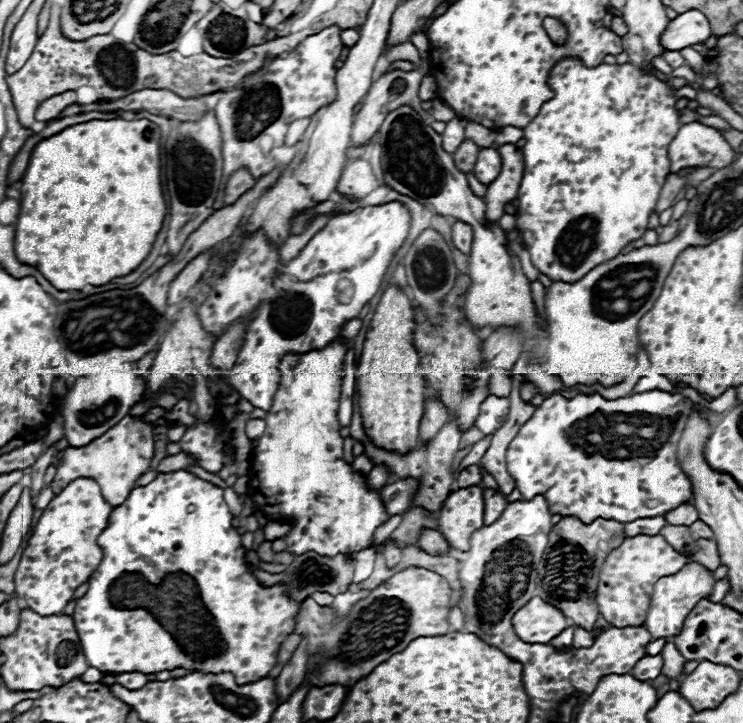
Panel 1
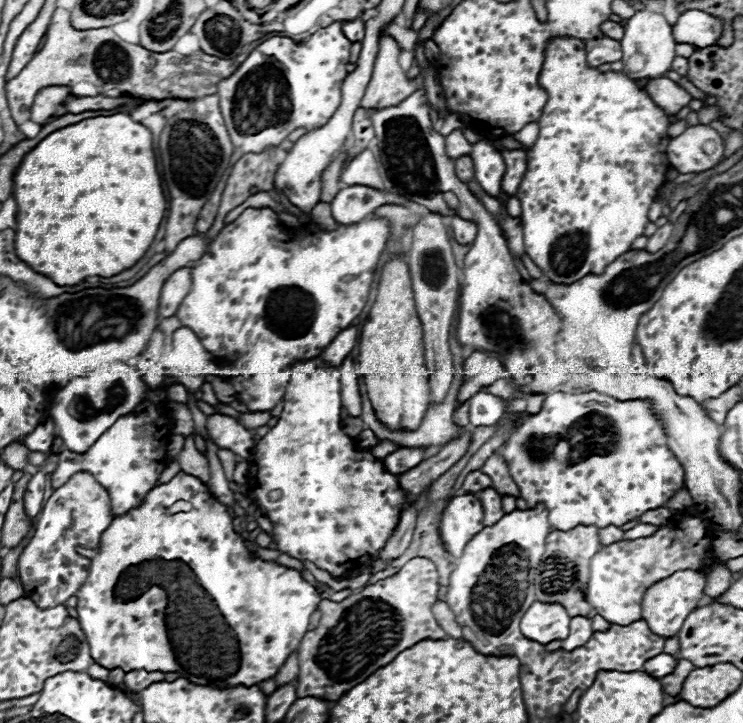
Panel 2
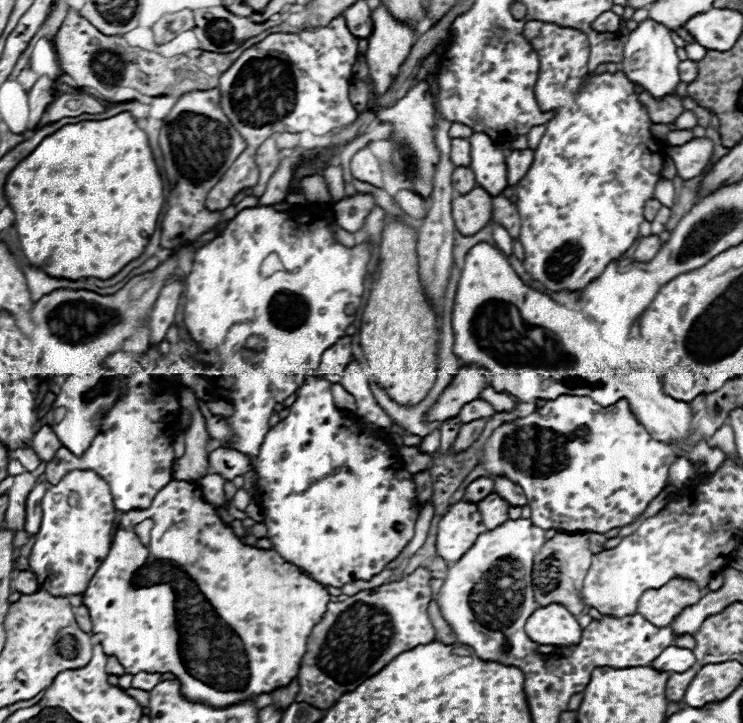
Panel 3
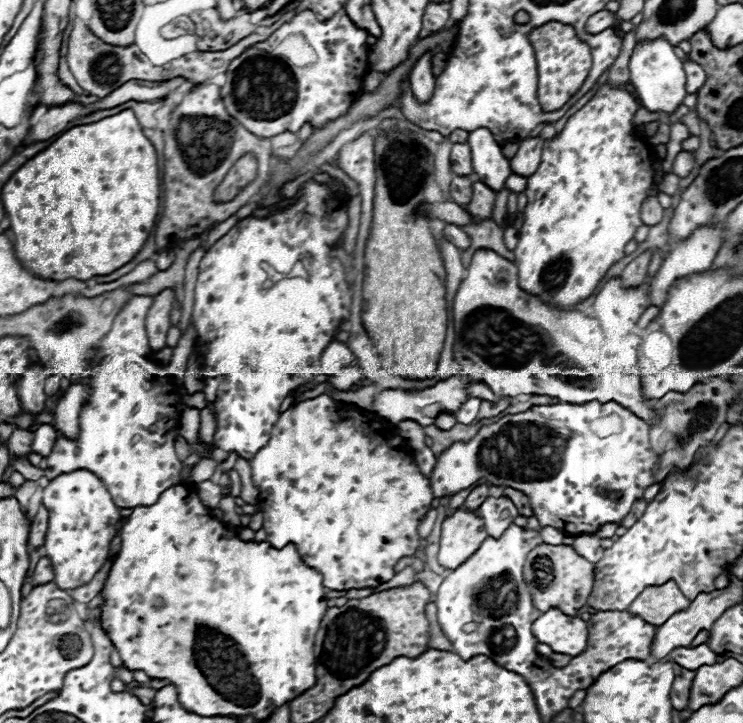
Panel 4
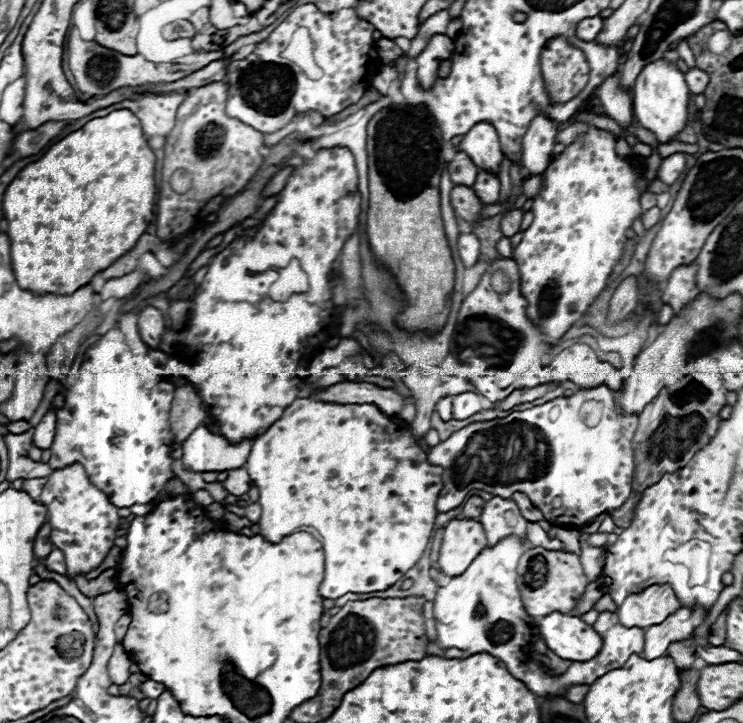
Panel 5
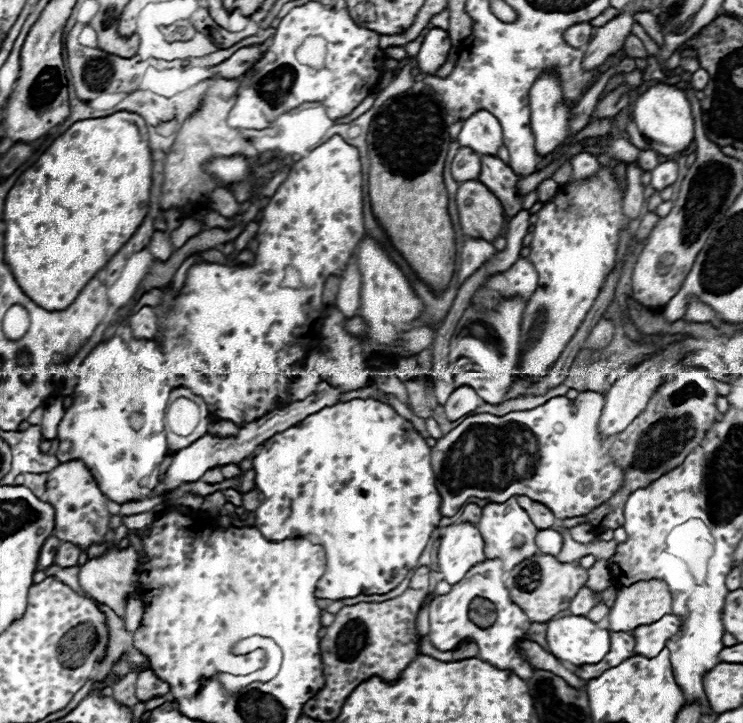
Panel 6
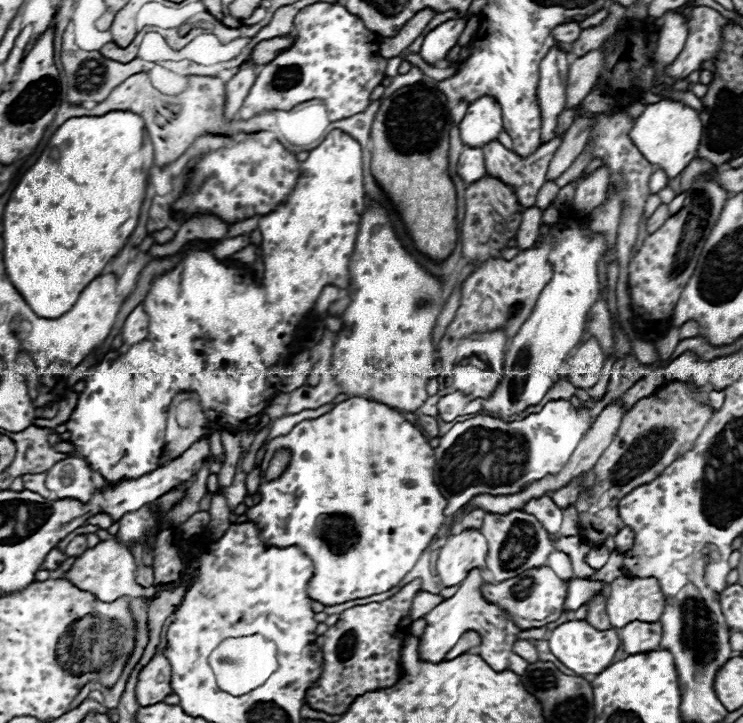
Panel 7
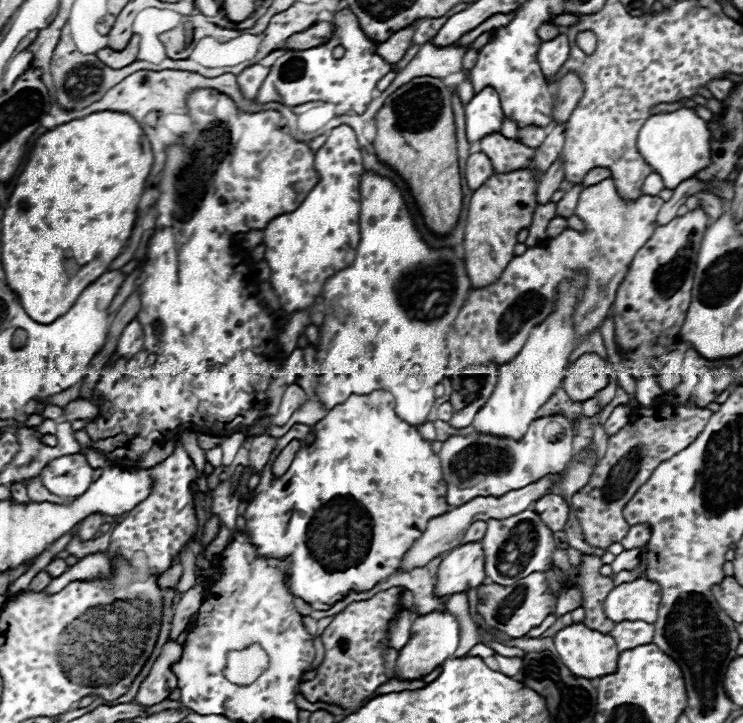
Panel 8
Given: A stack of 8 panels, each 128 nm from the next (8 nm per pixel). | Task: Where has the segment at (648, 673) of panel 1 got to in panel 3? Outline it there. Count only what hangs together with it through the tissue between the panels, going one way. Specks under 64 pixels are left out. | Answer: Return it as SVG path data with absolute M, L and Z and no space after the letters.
M668 646L656 660L652 660L652 668L660 672L686 672L696 664L696 656L688 648Z

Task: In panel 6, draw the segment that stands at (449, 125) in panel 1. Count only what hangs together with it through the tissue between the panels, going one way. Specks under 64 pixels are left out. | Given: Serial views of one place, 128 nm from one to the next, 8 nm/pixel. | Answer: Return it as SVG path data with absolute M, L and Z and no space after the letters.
M460 148L452 160L452 176L456 182L476 180L480 176L480 156L472 148Z

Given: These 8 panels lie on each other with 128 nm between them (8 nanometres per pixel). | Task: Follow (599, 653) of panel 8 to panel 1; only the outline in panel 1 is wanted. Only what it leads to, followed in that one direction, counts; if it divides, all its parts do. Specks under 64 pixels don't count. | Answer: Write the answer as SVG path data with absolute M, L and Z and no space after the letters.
M534 596L524 608L514 614L512 624L516 636L530 644L548 644L570 626L568 618L558 608L552 608L552 604L544 602L538 596Z

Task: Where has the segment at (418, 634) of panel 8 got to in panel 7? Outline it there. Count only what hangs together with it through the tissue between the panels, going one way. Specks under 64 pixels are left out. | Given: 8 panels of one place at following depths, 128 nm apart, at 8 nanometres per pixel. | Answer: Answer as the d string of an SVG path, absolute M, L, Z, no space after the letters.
M476 570L476 572L470 572L460 590L444 600L442 604L438 604L434 610L430 610L424 620L426 620L426 628L424 628L424 634L420 636L420 642L418 642L418 656L420 660L426 660L426 662L440 662L446 658L446 654L452 650L452 646L458 642L458 638L466 632L466 630L476 630L480 636L482 636L482 658L488 662L488 666L496 672L502 672L502 670L512 670L514 674L522 676L524 670L528 668L528 662L520 656L516 656L512 650L512 644L516 640L516 634L520 632L510 620L508 620L508 614L504 614L504 610L500 610L498 606L486 602L480 594L480 586L482 586L482 572Z

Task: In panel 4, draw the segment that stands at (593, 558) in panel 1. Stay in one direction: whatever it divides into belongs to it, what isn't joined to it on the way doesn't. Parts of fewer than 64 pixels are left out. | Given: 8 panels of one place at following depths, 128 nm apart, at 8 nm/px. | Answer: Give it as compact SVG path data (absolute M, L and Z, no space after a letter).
M542 544L528 554L524 580L528 580L528 590L532 592L532 604L536 604L540 612L558 608L568 616L576 616L578 610L586 606L588 596L592 594L594 566L586 562L572 546Z

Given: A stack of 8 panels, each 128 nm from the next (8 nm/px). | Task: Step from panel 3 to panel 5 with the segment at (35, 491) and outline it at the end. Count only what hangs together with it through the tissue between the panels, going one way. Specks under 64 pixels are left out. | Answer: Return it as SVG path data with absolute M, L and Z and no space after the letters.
M46 522L46 524L40 528L40 532L38 532L36 540L34 540L34 556L36 556L38 560L44 560L52 550L54 550L54 544L50 542L50 524Z

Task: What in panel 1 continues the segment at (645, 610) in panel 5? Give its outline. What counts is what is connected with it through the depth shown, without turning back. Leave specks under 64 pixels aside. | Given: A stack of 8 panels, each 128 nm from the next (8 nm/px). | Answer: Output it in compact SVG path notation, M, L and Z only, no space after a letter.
M688 562L682 570L678 570L672 576L664 576L654 584L654 592L650 598L650 608L644 620L644 626L650 628L652 638L668 638L668 636L676 636L682 632L682 624L686 620L686 616L690 614L690 610L702 600L708 598L712 594L714 588L714 576L700 564L696 562Z

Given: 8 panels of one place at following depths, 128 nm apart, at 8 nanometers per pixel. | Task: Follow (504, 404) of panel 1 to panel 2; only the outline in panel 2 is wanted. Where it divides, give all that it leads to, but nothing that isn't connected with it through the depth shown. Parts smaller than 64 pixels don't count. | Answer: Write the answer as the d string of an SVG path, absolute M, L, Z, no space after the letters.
M478 392L476 396L472 396L468 404L470 404L468 408L470 426L492 426L504 414L502 402L496 396L486 394L486 392Z

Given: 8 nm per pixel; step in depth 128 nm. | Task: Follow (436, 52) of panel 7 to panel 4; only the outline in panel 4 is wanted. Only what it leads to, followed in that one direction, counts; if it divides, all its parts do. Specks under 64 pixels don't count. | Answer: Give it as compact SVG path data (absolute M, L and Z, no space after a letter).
M426 52L418 58L410 72L410 88L418 102L428 102L432 98L436 76L432 74L432 52Z

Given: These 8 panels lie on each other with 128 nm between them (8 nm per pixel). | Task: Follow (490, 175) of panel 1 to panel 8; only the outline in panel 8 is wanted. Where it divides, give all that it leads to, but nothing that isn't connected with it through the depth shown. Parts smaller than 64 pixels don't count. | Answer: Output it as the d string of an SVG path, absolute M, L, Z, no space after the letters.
M484 88L464 106L466 112L466 136L470 142L478 142L484 136L498 132L504 120L498 92L494 88Z

